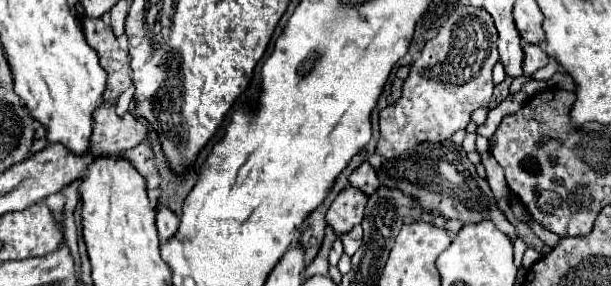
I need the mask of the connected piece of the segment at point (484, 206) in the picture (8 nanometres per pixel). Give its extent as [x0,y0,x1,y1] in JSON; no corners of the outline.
[377,144,517,240]

